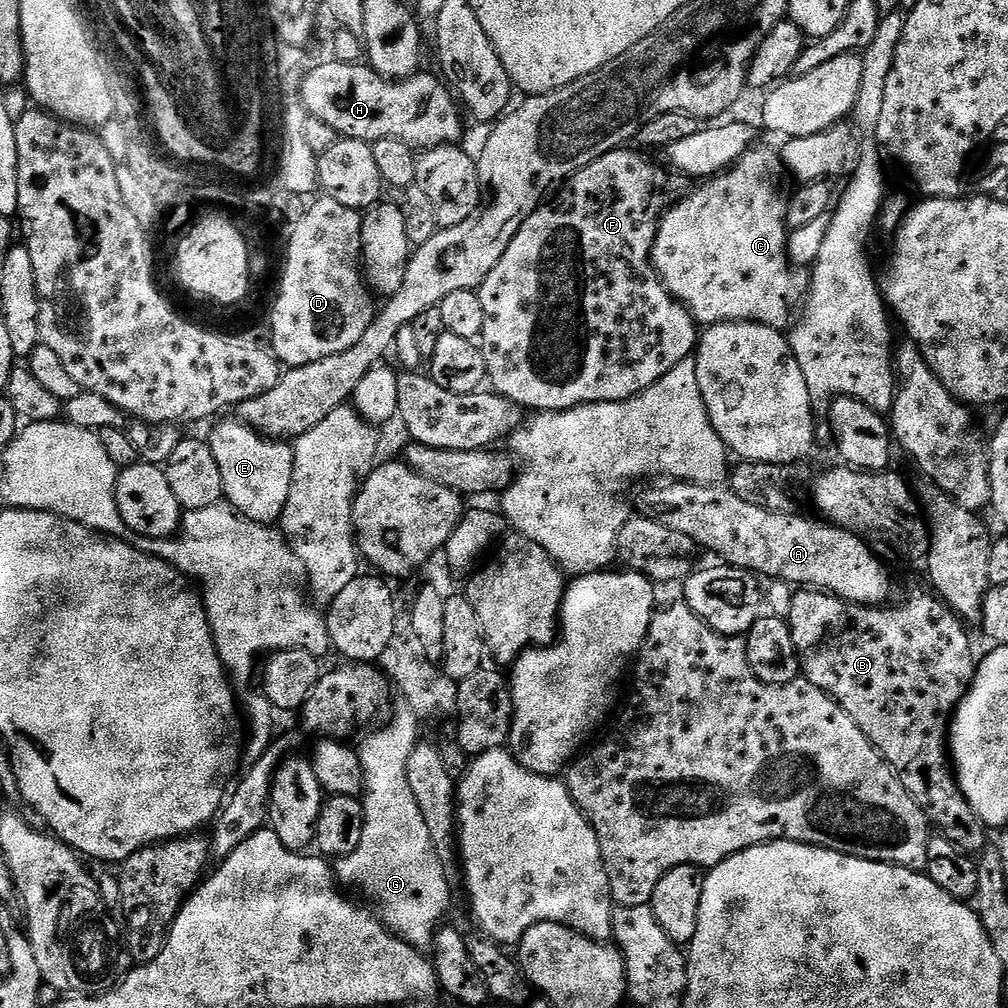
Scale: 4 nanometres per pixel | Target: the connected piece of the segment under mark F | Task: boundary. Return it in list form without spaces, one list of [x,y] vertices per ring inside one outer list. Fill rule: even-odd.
[[[625,146],[622,148],[616,148],[613,152],[607,152],[602,154],[597,160],[591,160],[584,168],[577,168],[575,172],[571,173],[563,181],[560,193],[556,197],[553,195],[548,203],[536,209],[535,212],[531,212],[522,223],[520,223],[520,229],[514,234],[512,241],[506,246],[506,252],[502,254],[502,258],[498,258],[498,264],[494,266],[483,282],[480,283],[479,293],[480,302],[482,304],[482,330],[478,337],[479,347],[484,354],[484,361],[486,362],[486,370],[488,371],[486,380],[490,385],[491,391],[498,393],[500,396],[505,396],[512,404],[519,406],[521,409],[535,410],[536,412],[564,412],[567,408],[577,408],[579,404],[597,404],[598,402],[612,402],[614,400],[629,400],[631,396],[638,396],[640,393],[646,391],[654,382],[658,382],[661,376],[665,376],[670,370],[674,370],[674,366],[678,366],[678,362],[682,362],[686,357],[693,355],[694,349],[698,343],[698,325],[693,320],[692,315],[688,312],[687,308],[680,303],[676,297],[668,293],[668,287],[664,285],[664,281],[656,275],[655,268],[652,267],[652,261],[650,259],[652,254],[652,239],[656,237],[656,226],[660,223],[661,216],[664,215],[666,209],[669,207],[670,199],[668,200],[668,176],[651,160],[648,155],[643,151],[637,150],[632,146]]]

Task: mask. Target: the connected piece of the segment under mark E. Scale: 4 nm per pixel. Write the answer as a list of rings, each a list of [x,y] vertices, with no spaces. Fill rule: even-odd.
[[[221,419],[207,444],[212,447],[218,470],[222,470],[224,500],[241,516],[259,524],[275,525],[284,512],[294,474],[293,445],[280,438],[261,436],[259,432],[240,423],[239,419]]]

